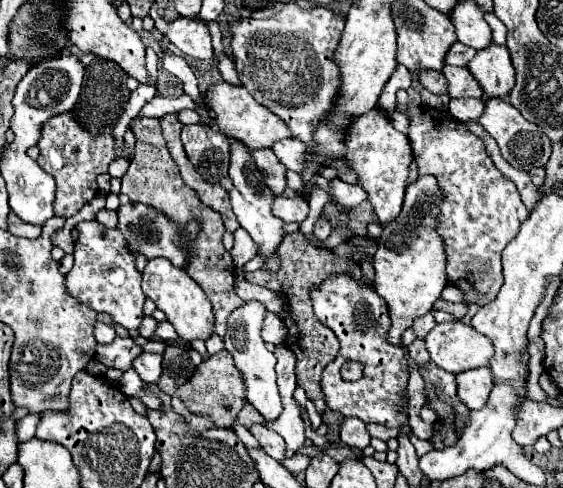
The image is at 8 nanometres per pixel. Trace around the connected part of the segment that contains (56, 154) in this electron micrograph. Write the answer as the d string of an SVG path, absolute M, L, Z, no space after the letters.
M72 111L50 117L42 125L42 137L38 139L36 147L40 149L36 163L56 179L54 213L66 219L76 215L88 201L92 201L98 195L96 177L108 173L108 165L118 157L114 151L112 127L104 127L104 131L100 131L98 135L90 135L78 123Z

